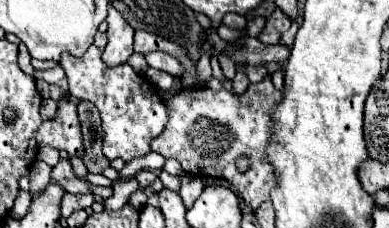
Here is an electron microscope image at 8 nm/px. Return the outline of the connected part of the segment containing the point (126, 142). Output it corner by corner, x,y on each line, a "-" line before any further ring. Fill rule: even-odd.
91,45
85,55
73,57
69,53
63,53
59,59
59,65
63,67
67,81
69,81
69,93
75,99
91,101
101,113
101,129
103,129
103,153
109,161
121,157
123,161
131,161
135,157
147,155
149,143
163,131
167,123
167,109
161,97
157,95
155,87
139,73
133,71
131,65
123,63
119,67
105,67
101,61
101,51

